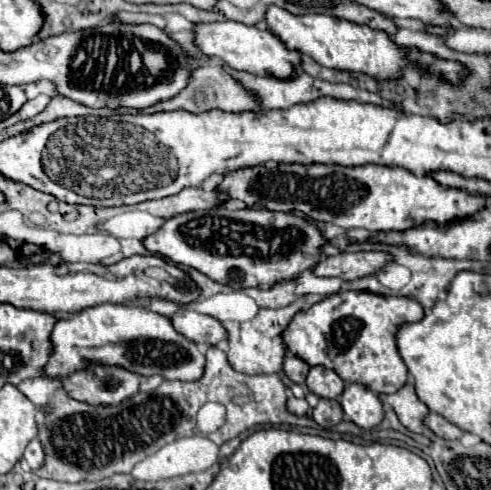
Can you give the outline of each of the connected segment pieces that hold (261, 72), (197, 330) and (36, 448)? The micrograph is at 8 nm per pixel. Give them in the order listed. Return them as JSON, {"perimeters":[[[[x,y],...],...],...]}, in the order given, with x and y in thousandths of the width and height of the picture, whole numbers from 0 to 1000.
{"perimeters":[[[[460,41],[460,45],[403,49],[395,73],[399,73],[399,90],[411,98],[420,114],[444,114],[477,143],[497,143],[525,155],[558,155],[587,163],[599,155],[603,135],[611,135],[615,127],[615,110],[607,102],[587,102],[578,86],[546,57],[530,61],[521,53],[501,53]]],[[[383,629],[375,633],[375,645],[367,645],[367,641],[350,645],[350,661],[367,682],[375,682],[383,694],[391,694],[399,702],[440,706],[448,694],[464,690],[464,678],[448,653],[440,653],[436,645],[424,645],[424,641],[383,633]]],[[[61,898],[61,906],[49,918],[49,939],[61,947],[61,955],[77,955],[86,947],[86,910],[77,906],[77,898]]]]}

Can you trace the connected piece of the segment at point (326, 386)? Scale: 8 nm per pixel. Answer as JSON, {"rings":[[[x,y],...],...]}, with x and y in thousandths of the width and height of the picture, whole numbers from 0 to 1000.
{"rings":[[[635,747],[623,784],[631,800],[648,804],[652,812],[688,812],[701,796],[701,776],[680,755],[668,755],[660,747]]]}

